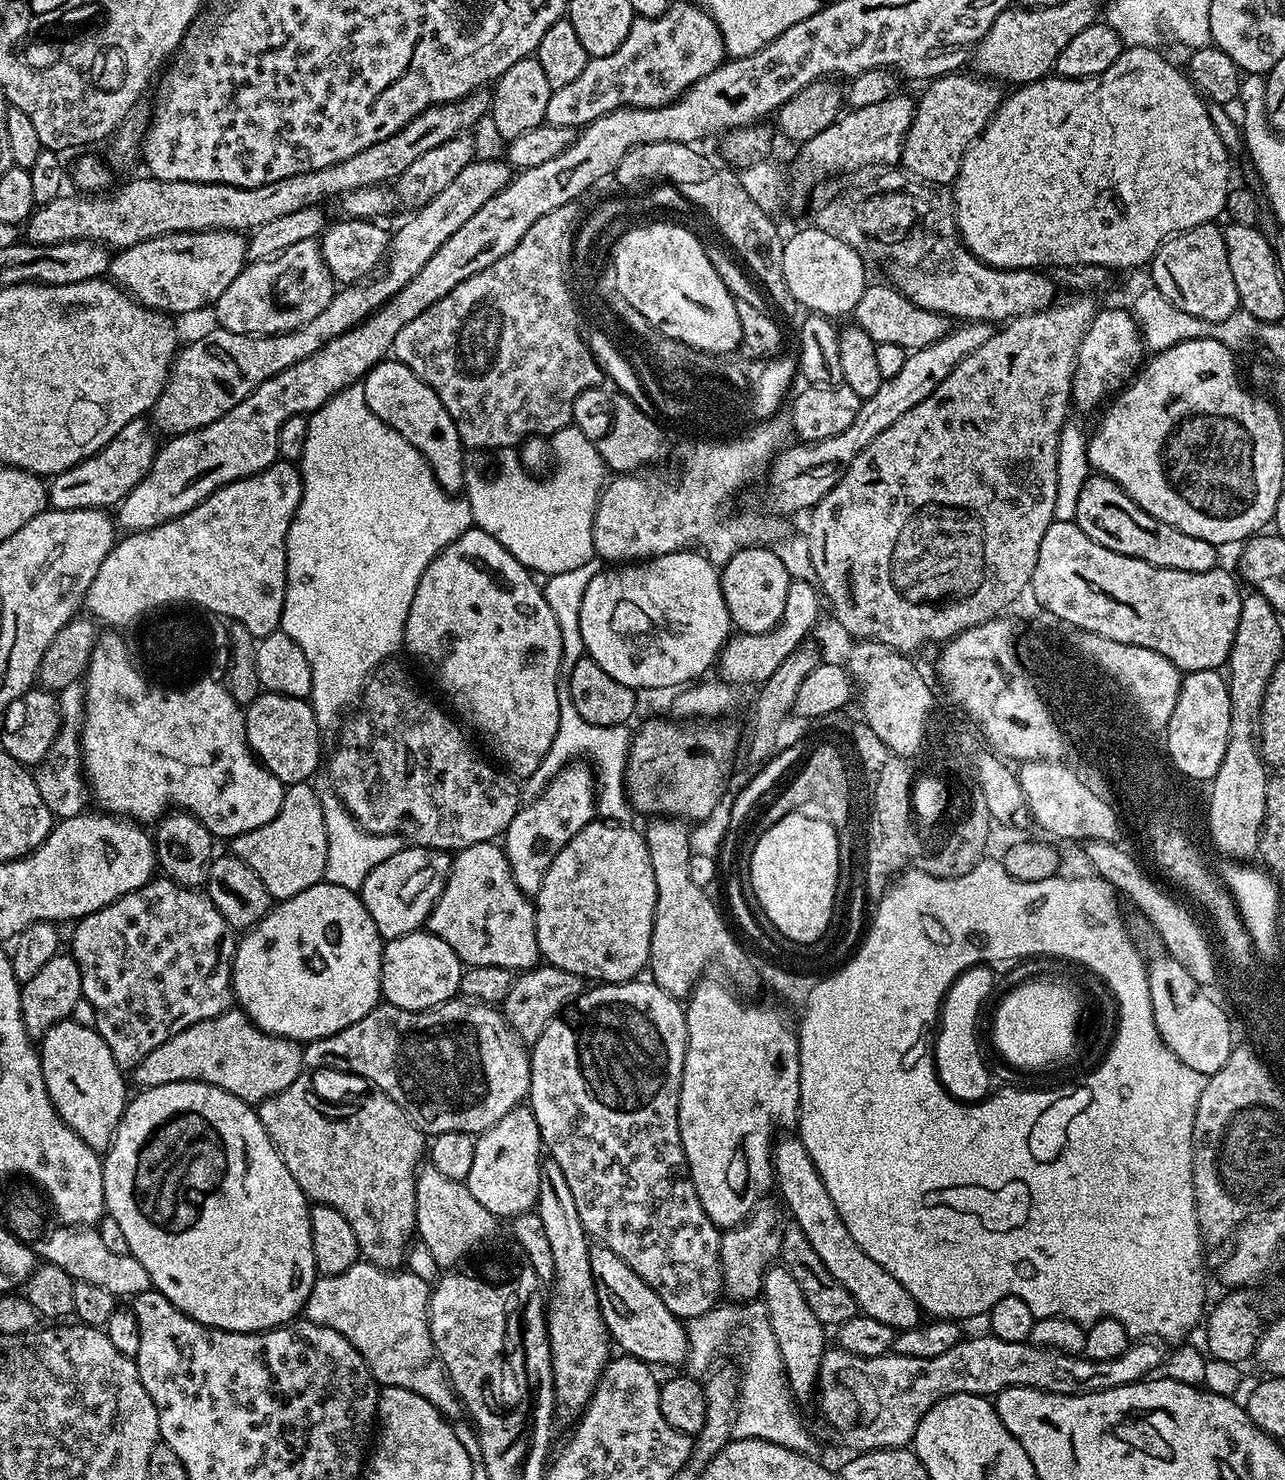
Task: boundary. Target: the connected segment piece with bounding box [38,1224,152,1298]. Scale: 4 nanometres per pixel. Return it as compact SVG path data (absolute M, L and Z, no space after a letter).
M60 1224L53 1227L40 1242L38 1252L43 1261L65 1270L73 1280L101 1286L117 1298L134 1298L140 1293L151 1291L152 1288L146 1268L131 1256L131 1253L111 1253L103 1244L102 1238L98 1237L96 1229L90 1226Z

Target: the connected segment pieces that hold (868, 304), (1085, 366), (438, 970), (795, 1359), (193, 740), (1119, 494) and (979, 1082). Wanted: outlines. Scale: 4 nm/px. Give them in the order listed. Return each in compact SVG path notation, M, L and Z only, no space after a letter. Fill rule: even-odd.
M869 283L864 289L862 298L858 298L858 306L854 313L855 327L866 330L876 344L893 344L906 350L925 348L947 336L950 331L949 317L940 312L922 310L910 298L906 298L891 283Z
M1124 308L1097 311L1092 325L1086 330L1078 346L1076 372L1072 376L1072 399L1075 407L1096 408L1100 403L1103 405L1104 396L1111 397L1119 393L1139 373L1145 360L1146 349L1135 315Z
M427 930L411 932L385 943L380 991L387 1003L402 1010L421 1012L445 1004L459 993L461 971L460 959L450 946L446 946L446 942L442 942L442 938Z
M781 1264L769 1267L761 1288L765 1315L774 1330L779 1353L782 1354L785 1379L789 1391L797 1398L806 1398L815 1393L819 1383L821 1358L827 1349L826 1326L818 1320L804 1299L800 1285L791 1272Z
M108 630L105 636L103 633L97 639L92 651L92 658L88 662L88 670L82 677L85 696L84 724L82 720L82 727L80 728L80 750L91 799L97 800L101 804L97 805L105 813L123 816L144 826L155 825L160 817L169 810L188 812L191 816L196 816L198 822L202 822L202 826L206 826L206 830L210 830L213 837L216 838L220 838L220 836L231 838L238 834L246 834L250 830L258 830L258 826L266 826L266 822L270 822L280 812L286 786L270 769L265 768L257 760L255 752L248 745L248 735L244 725L245 709L229 692L220 692L220 688L216 688L216 684L200 684L200 688L192 688L192 692L184 692L184 696L176 696L176 692L148 692L144 673L139 667L136 669L132 665L132 660L128 657L128 648L120 636L123 635Z
M1089 475L1082 486L1082 492L1078 494L1078 514L1074 522L1094 542L1118 554L1136 556L1159 568L1190 570L1194 574L1202 574L1218 564L1217 545L1190 534L1182 534L1182 530L1155 520L1146 514L1146 510L1142 510L1142 506L1138 506L1138 502L1134 502L1134 498L1130 498L1130 494L1126 494L1126 490L1122 490L1122 486L1118 486L1108 476Z
M977 966L966 969L952 984L952 989L945 996L942 1005L942 1015L938 1020L938 1031L934 1036L934 1055L936 1058L936 1075L940 1077L944 1089L955 1098L965 1102L979 1102L989 1095L988 1088L988 1068L984 1065L984 1060L980 1057L980 1048L976 1045L976 1019L980 1016L980 1007L984 1004L984 999L992 992L992 972L991 967Z

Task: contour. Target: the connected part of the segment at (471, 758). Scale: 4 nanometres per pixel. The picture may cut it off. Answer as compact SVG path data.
M396 662L381 664L368 677L368 683L364 685L364 691L358 701L356 710L357 712L349 720L347 717L339 725L340 741L337 742L336 749L332 752L332 757L329 760L327 757L326 768L328 764L328 780L332 783L330 785L331 791L340 797L340 801L344 804L344 809L359 822L361 828L379 836L399 834L405 841L411 842L413 845L438 848L441 852L455 854L460 849L466 846L474 846L478 842L495 841L510 826L510 822L522 807L521 785L507 771L501 770L499 767L496 769L494 765L487 764L476 753L475 746L468 741L467 734L463 732L465 729L451 715L448 715L449 717L444 716L443 710L426 693L420 692L419 686L408 677L406 669L399 668Z

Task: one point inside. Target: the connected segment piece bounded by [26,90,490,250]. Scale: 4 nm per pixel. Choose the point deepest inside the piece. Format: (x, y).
(143, 209)

